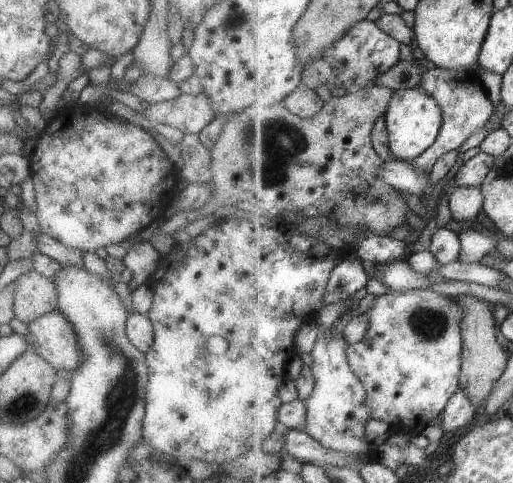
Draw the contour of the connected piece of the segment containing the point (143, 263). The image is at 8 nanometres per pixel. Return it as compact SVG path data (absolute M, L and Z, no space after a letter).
M140 240L128 249L123 262L124 267L132 271L132 280L128 284L130 292L150 282L152 275L158 269L158 259L160 259L158 254L151 241Z

